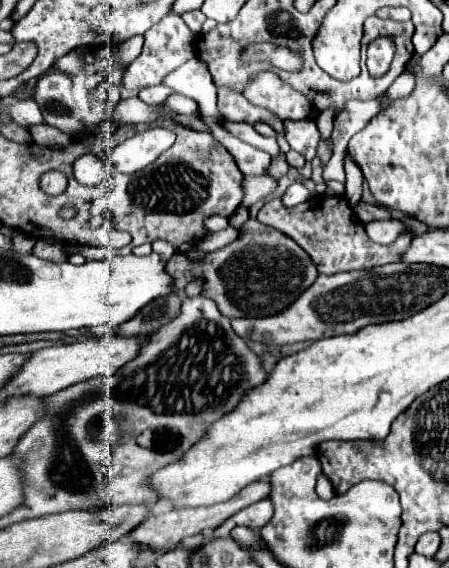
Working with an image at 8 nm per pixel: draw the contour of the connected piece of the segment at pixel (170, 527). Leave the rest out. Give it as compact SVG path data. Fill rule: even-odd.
M257 481L257 483L249 483L247 487L243 487L243 491L239 491L239 495L231 497L225 503L217 503L217 505L209 505L209 507L181 507L181 509L171 509L169 513L163 515L151 515L147 517L137 531L131 531L131 539L143 539L143 543L155 543L155 547L151 547L153 551L157 551L163 545L175 545L179 543L179 539L189 537L189 535L197 535L203 531L211 531L211 527L219 527L219 523L223 523L225 519L229 519L231 515L235 515L237 511L241 511L243 507L249 507L261 499L267 499L271 493L271 483L269 481Z

